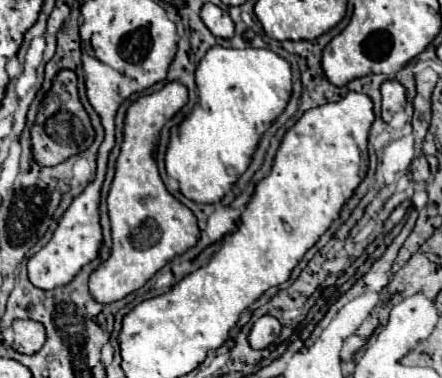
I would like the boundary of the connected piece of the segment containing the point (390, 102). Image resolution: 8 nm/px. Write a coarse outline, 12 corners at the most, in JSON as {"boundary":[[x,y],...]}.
{"boundary":[[397,80],[381,84],[381,118],[391,122],[405,106],[405,88]]}

